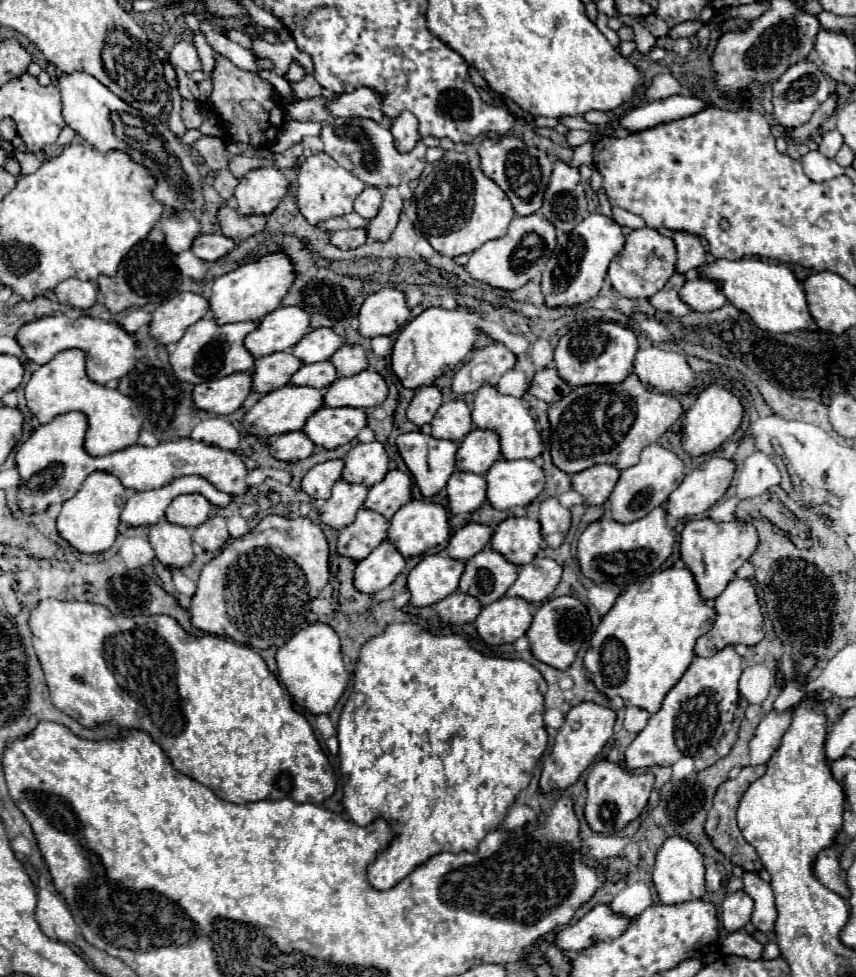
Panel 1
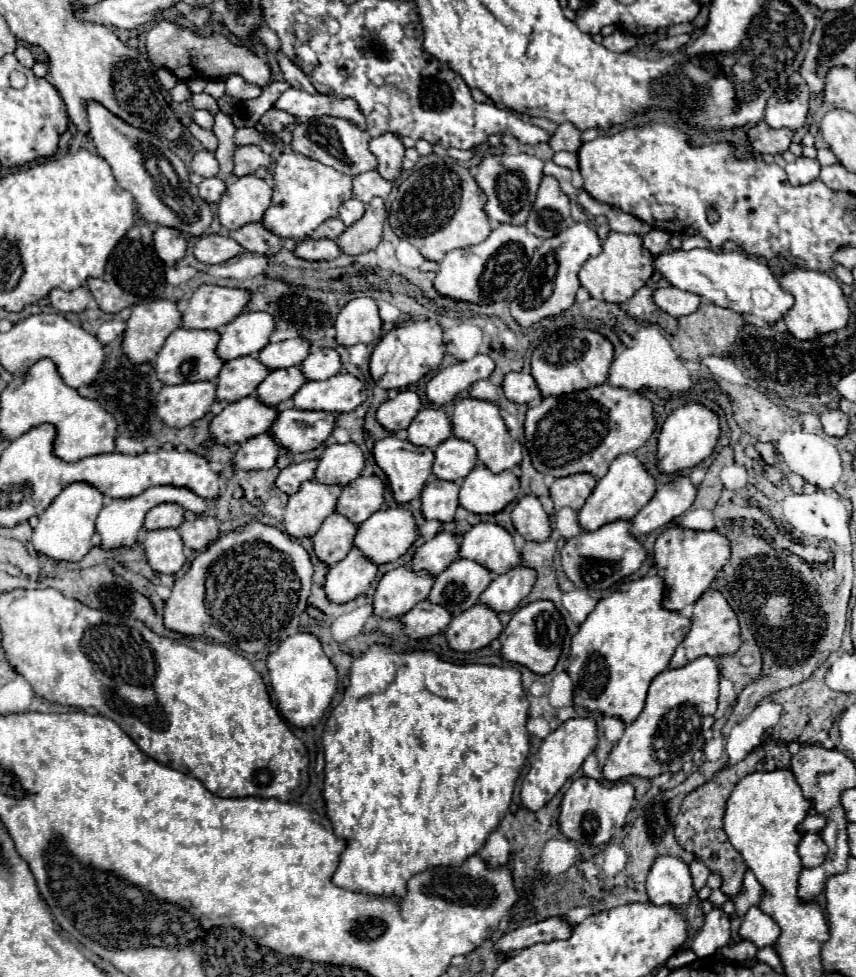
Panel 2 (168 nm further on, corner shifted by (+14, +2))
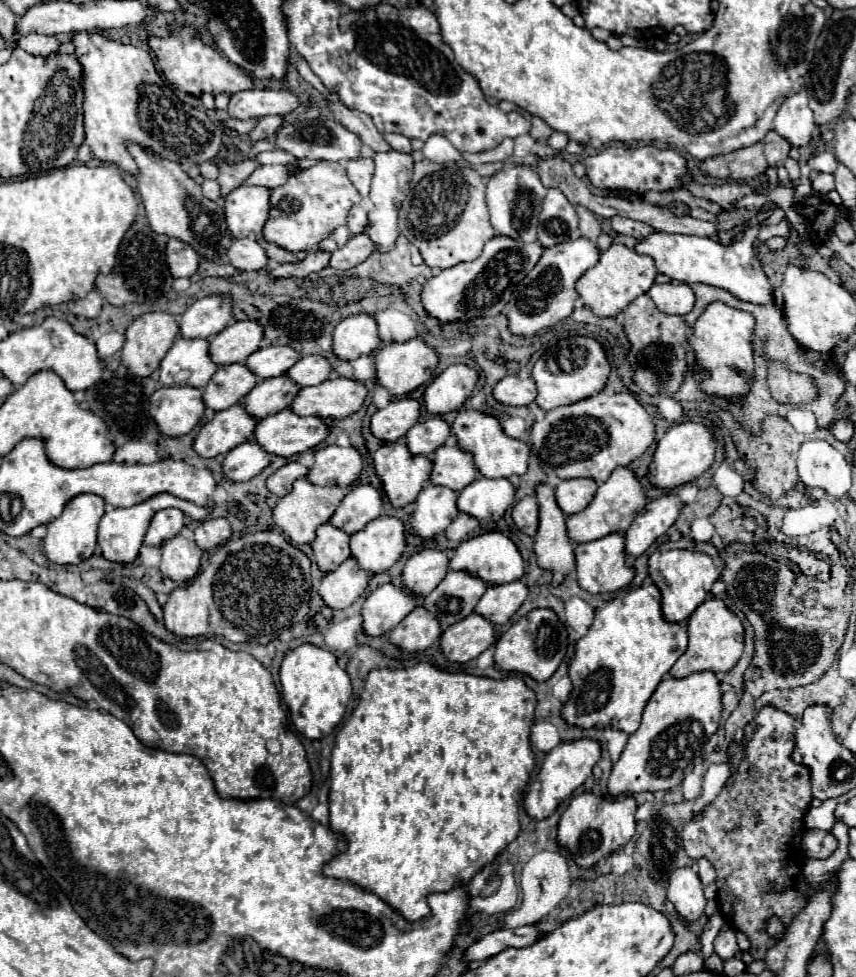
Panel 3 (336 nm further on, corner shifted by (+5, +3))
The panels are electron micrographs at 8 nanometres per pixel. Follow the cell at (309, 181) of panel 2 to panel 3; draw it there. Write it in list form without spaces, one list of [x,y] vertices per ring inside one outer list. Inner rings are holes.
[[[321,161],[313,167],[299,169],[289,175],[285,185],[271,189],[271,211],[263,227],[263,239],[291,253],[317,249],[317,245],[327,239],[335,227],[347,225],[347,213],[359,201],[361,195],[349,181],[341,163]]]

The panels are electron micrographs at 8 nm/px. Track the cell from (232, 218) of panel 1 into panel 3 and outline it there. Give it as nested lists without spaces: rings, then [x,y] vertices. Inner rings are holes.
[[[259,239],[261,247],[265,247],[267,251],[267,257],[273,261],[273,263],[299,263],[307,257],[307,251],[301,251],[301,253],[289,253],[277,245],[271,245],[271,243],[265,243],[265,239]]]

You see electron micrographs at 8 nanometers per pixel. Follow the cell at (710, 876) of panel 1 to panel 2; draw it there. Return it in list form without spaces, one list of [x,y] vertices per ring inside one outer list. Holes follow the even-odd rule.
[[[692,860],[690,862],[690,874],[694,878],[694,888],[700,890],[706,884],[706,878],[710,876],[710,870],[700,860]]]

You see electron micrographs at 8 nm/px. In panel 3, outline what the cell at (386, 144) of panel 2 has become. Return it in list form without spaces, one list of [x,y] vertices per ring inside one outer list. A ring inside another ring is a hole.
[[[389,151],[389,153],[375,153],[375,175],[371,183],[371,193],[369,199],[373,203],[373,209],[369,211],[369,225],[367,225],[367,235],[375,243],[377,251],[387,253],[395,247],[395,241],[399,237],[399,227],[397,227],[397,213],[403,203],[403,199],[409,195],[409,183],[413,175],[413,159],[411,155],[399,153],[399,151]]]

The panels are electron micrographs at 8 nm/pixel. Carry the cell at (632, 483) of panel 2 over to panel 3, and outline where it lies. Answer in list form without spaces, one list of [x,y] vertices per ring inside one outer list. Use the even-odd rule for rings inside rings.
[[[617,467],[609,479],[605,483],[599,485],[593,501],[579,513],[569,515],[565,525],[567,525],[567,535],[573,543],[589,543],[595,539],[601,539],[609,533],[623,533],[629,523],[635,519],[637,511],[641,511],[641,507],[645,507],[647,499],[645,493],[641,489],[639,479],[635,477],[635,473],[627,467]]]

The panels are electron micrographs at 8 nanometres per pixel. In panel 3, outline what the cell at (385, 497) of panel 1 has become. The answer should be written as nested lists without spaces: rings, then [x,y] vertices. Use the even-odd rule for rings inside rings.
[[[359,485],[353,487],[341,505],[331,515],[329,523],[349,535],[361,531],[369,521],[377,519],[383,511],[381,493],[373,485]]]

